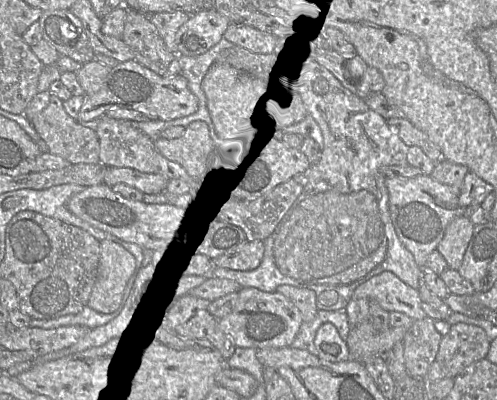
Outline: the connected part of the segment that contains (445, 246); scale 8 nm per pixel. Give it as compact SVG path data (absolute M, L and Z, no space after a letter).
M464 215L453 219L446 227L444 237L437 246L448 267L458 270L473 234L474 224Z

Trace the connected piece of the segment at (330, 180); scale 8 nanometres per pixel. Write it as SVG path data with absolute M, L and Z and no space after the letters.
M292 47L282 56L282 61L291 76L292 85L297 89L301 100L307 108L308 114L317 122L321 128L324 147L321 151L321 157L316 164L311 165L306 172L308 183L304 186L302 193L297 197L291 208L296 208L289 221L279 223L274 232L266 238L264 242L265 251L261 264L252 271L238 271L227 268L215 268L213 277L219 279L228 279L237 282L242 288L256 288L264 292L273 293L281 285L290 285L298 288L307 288L315 291L317 295L317 308L323 311L345 310L350 300L353 298L355 289L366 280L378 275L384 271L393 272L400 280L414 289L419 288L420 278L423 270L416 264L413 254L403 245L399 239L389 212L389 194L385 185L385 175L383 167L387 166L405 166L408 165L407 153L408 146L400 139L399 135L389 126L387 120L380 114L373 111L366 104L364 99L346 89L327 69L323 67L315 57L307 50L301 47Z

